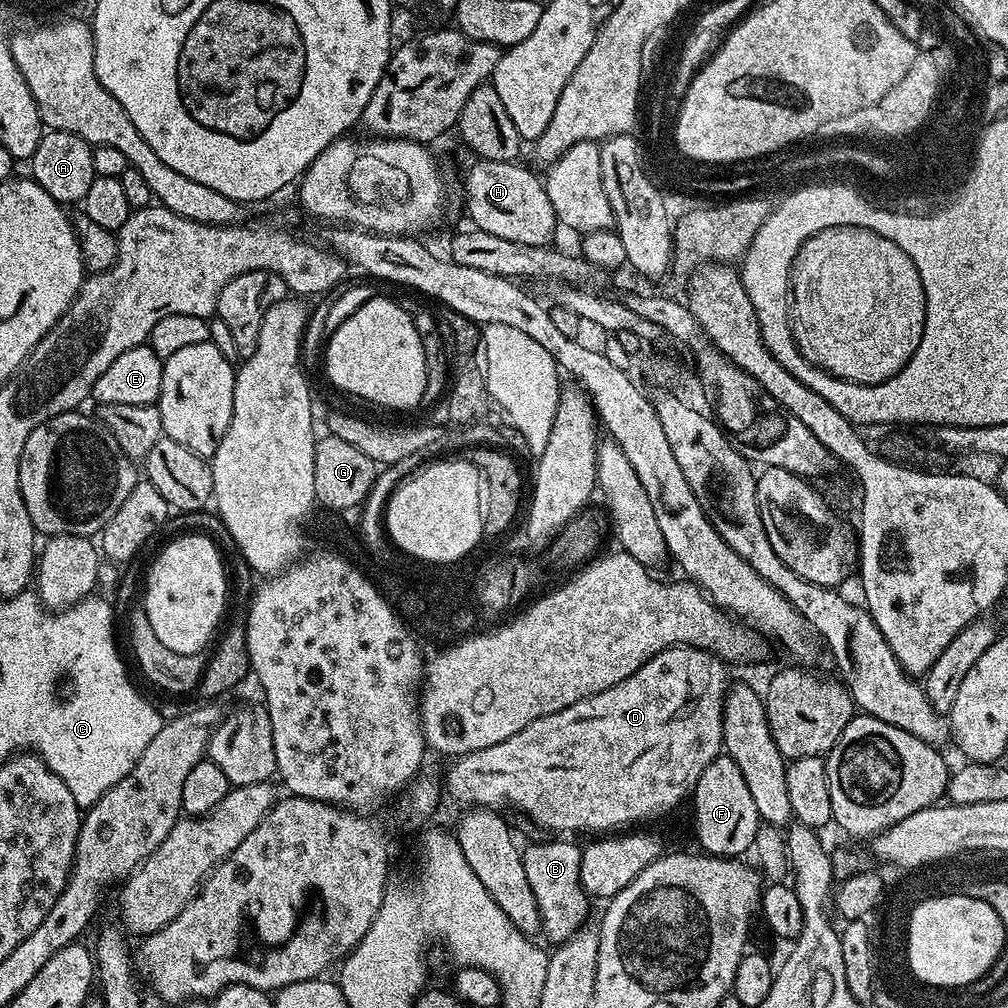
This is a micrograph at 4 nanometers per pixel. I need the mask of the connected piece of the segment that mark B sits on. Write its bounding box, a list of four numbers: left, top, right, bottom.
[522,838,590,946]

